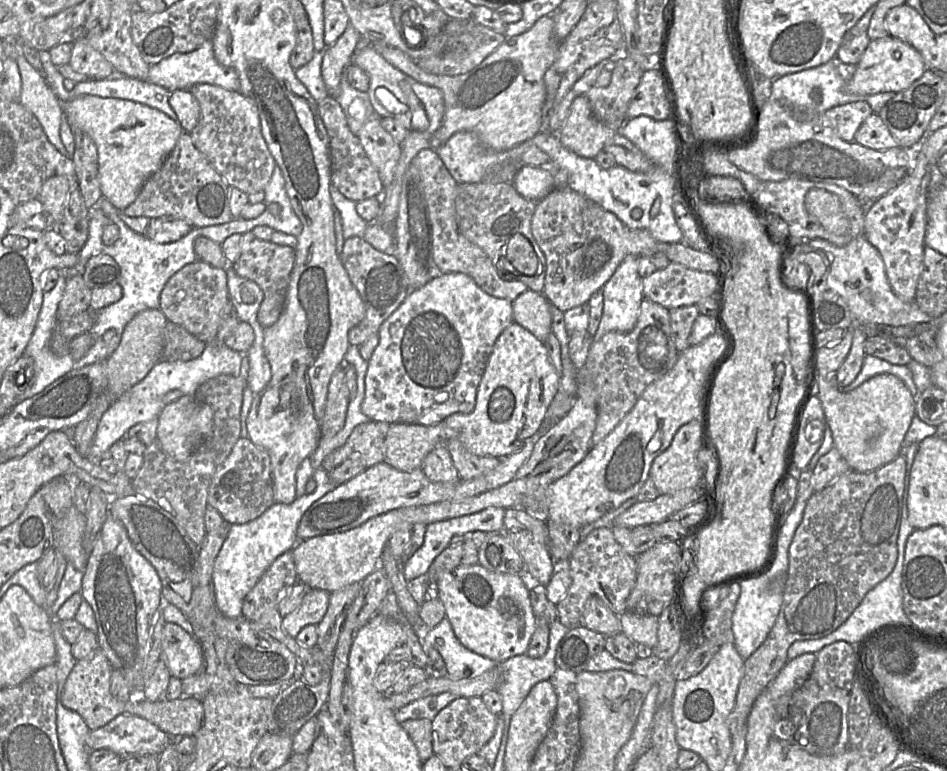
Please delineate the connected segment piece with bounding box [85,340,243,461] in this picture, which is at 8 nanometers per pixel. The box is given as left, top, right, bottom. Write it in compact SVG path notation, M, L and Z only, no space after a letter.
M220 342L207 344L203 353L189 361L160 360L137 384L116 399L102 415L88 457L94 461L108 454L110 447L123 440L128 430L158 416L165 407L164 395L171 390L180 390L184 395L194 396L197 388L206 380L220 374L240 376L243 355Z

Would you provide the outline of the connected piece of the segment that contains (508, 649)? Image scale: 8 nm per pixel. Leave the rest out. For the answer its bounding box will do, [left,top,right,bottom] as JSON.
[436,563,535,663]

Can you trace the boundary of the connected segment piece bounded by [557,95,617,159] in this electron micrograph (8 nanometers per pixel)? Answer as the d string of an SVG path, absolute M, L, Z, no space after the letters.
M578 95L569 110L557 136L564 147L579 156L595 159L597 154L603 151L606 141L612 138L617 131L610 129L600 122L593 114L586 95Z

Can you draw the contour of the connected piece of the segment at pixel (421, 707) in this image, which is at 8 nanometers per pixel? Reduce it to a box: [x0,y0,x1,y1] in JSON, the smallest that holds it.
[395,692,460,724]

